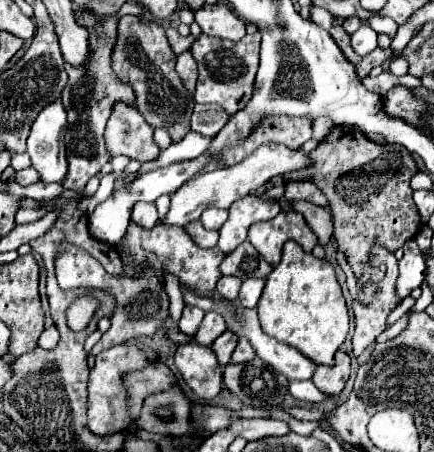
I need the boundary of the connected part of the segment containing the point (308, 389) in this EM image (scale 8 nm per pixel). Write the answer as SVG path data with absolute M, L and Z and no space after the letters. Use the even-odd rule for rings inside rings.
M305 380L305 382L291 382L291 394L299 400L305 400L305 402L315 402L315 404L321 404L321 402L327 402L331 396L317 390L315 384L311 380Z

